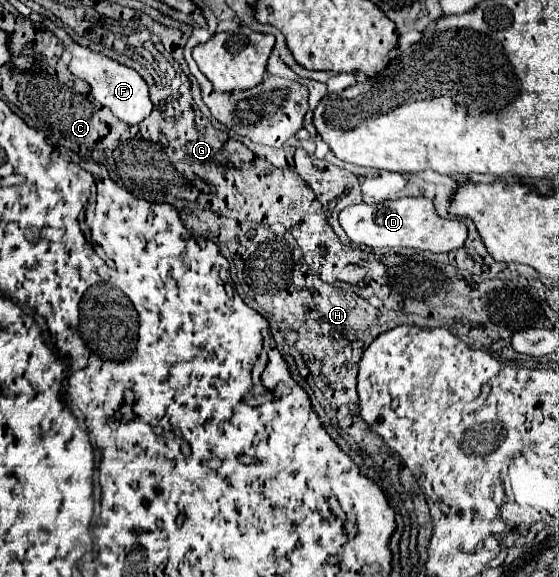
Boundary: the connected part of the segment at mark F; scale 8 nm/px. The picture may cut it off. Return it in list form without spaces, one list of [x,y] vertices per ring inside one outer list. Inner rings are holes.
[[[64,32],[64,48],[70,50],[70,54],[72,54],[72,66],[68,66],[70,72],[76,78],[80,78],[80,80],[84,80],[84,82],[90,84],[92,96],[102,106],[108,106],[116,118],[120,118],[122,122],[126,122],[130,126],[138,126],[142,120],[146,120],[152,114],[154,104],[152,104],[152,100],[148,96],[148,84],[144,82],[144,78],[136,70],[126,68],[126,66],[122,66],[122,64],[106,58],[104,54],[92,52],[90,48],[80,46],[72,38],[66,38],[66,36],[68,34]]]

